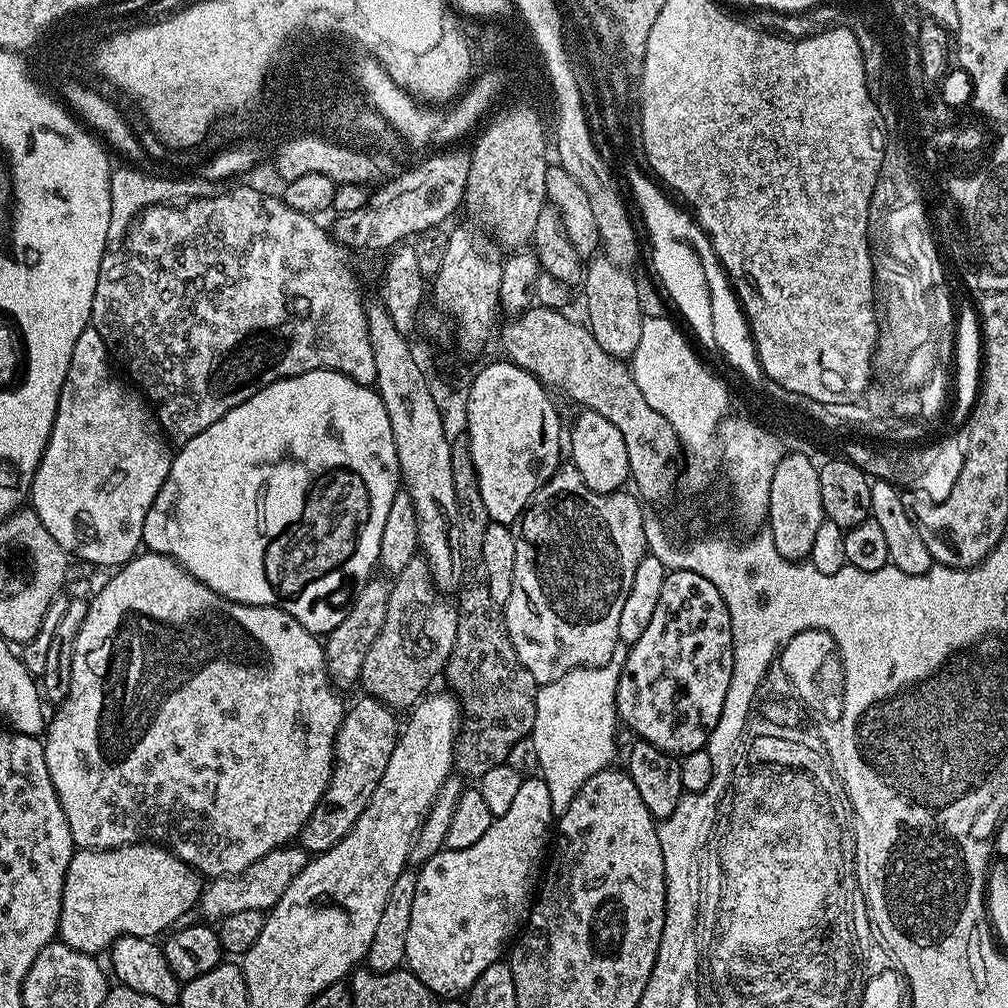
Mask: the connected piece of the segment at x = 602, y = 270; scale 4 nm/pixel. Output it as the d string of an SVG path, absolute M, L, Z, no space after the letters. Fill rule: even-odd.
M596 254L587 261L584 274L582 293L584 292L584 308L588 311L586 323L594 338L598 338L598 346L606 350L608 354L619 360L627 361L638 350L638 341L642 339L642 322L646 315L646 309L640 305L640 288L636 280L631 276L627 267L610 262L603 254Z

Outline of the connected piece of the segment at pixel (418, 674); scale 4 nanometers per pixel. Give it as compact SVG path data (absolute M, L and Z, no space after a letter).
M423 555L410 558L402 571L395 573L388 590L386 622L382 622L382 630L378 630L378 638L374 638L370 650L366 650L366 659L362 662L362 674L358 684L359 687L364 687L363 691L367 695L382 701L393 710L411 710L424 699L431 689L428 687L431 686L432 679L447 669L448 659L454 650L454 638L458 634L456 604L448 600L451 599L438 591L432 580L432 571Z

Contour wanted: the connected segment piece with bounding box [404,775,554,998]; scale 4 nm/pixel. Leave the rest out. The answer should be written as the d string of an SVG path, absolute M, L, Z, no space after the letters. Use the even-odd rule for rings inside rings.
M534 775L521 779L510 810L495 817L490 830L486 830L486 834L482 834L474 846L466 846L466 850L445 848L443 852L431 856L425 864L419 865L404 958L408 971L416 975L435 996L463 997L474 986L474 982L478 982L482 970L501 959L500 951L509 947L510 941L521 931L528 913L532 911L538 877L545 863L544 851L547 848L549 851L553 832L550 786L546 786L539 775Z

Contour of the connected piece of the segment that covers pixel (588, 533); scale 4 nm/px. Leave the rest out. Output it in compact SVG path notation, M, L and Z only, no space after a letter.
M564 462L537 490L518 521L514 590L502 611L510 642L514 642L522 666L534 674L537 685L554 682L575 668L597 668L610 662L610 654L614 654L620 644L618 618L622 618L626 594L630 594L630 586L634 586L638 562L642 562L648 548L644 536L646 513L640 509L641 501L629 492L590 490L572 463Z

